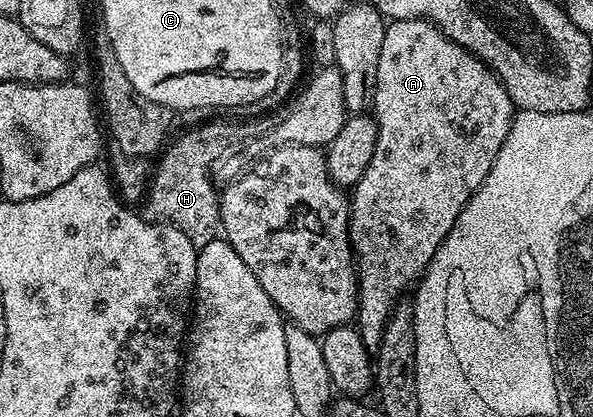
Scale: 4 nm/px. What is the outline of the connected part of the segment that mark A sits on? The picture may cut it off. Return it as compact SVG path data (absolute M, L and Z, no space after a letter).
M423 18L417 20L401 20L391 22L385 32L385 40L381 44L381 60L377 60L377 84L375 85L375 100L373 117L377 124L377 148L373 151L373 160L369 160L369 168L365 168L365 176L349 194L351 203L351 249L357 259L357 277L359 280L359 312L357 329L368 350L374 352L379 348L381 334L389 316L394 312L397 303L404 297L403 290L410 291L427 271L427 265L433 256L443 247L449 236L449 228L457 224L457 216L461 216L461 208L479 190L479 185L489 176L489 168L493 168L493 160L497 160L497 152L503 150L505 136L511 134L511 122L517 116L517 108L509 100L509 92L501 84L501 80L491 71L476 54L470 54L461 44L449 40L449 36L441 33L433 23Z

